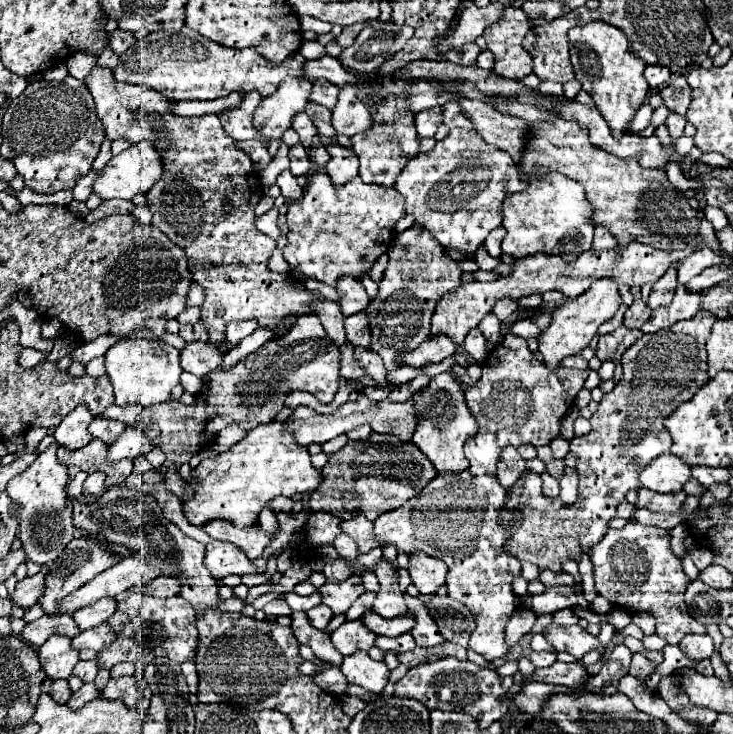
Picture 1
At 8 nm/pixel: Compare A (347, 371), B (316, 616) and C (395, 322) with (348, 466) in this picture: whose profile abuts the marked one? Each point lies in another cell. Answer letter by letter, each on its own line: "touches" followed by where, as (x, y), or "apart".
A: apart
B: apart
C: apart

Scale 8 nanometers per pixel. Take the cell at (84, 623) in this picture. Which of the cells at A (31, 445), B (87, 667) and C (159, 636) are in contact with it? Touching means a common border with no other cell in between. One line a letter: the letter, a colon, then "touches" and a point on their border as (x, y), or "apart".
A: apart
B: apart
C: touches (113, 611)

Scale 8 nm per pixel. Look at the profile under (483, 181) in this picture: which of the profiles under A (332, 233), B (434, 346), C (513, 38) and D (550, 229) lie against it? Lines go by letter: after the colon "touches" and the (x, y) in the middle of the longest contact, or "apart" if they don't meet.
A: touches (401, 196)
B: apart
C: apart
D: touches (507, 196)

